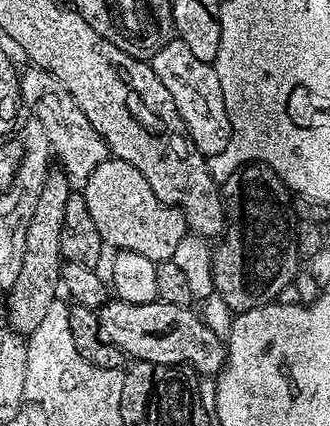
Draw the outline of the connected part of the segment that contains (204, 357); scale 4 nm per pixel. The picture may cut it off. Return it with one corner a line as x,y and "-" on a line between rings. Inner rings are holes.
112,298
98,309
100,334
133,361
187,366
201,377
212,378
224,366
226,344
222,336
214,329
207,328
192,311
191,307
165,304
159,298
152,304
135,304

